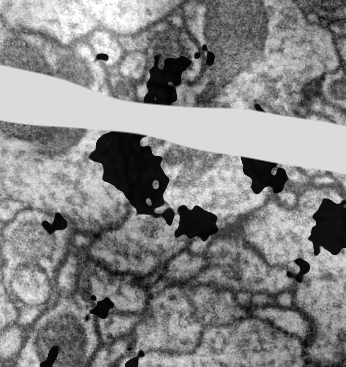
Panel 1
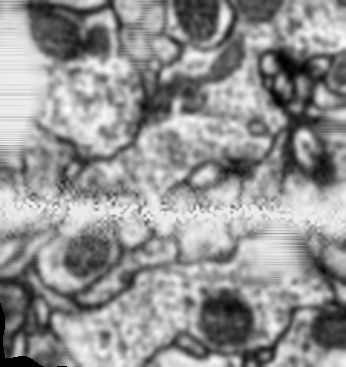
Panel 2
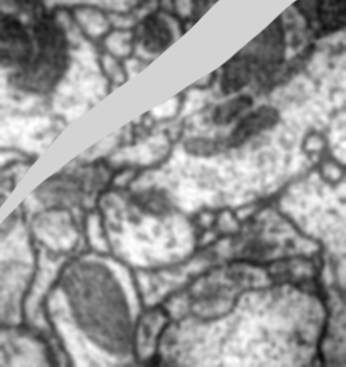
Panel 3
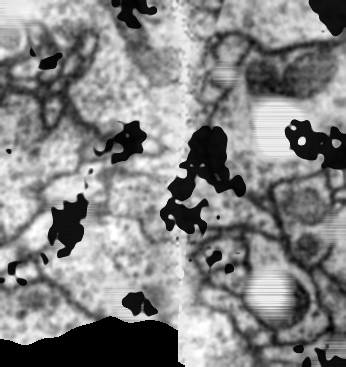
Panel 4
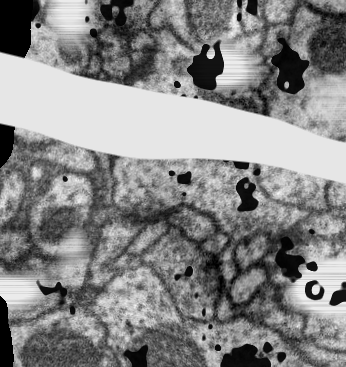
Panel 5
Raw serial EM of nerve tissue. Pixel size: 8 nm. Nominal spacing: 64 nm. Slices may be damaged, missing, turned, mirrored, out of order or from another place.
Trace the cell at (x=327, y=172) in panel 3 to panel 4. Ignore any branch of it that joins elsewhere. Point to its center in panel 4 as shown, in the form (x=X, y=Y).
(x=52, y=107)

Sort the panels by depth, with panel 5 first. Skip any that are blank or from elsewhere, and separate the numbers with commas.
5, 2, 4, 1, 3

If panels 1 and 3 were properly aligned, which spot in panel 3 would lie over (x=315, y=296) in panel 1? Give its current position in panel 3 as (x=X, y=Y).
(x=344, y=268)

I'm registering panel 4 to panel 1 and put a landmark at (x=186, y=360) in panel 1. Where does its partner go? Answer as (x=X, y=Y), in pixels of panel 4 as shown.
(x=160, y=252)

